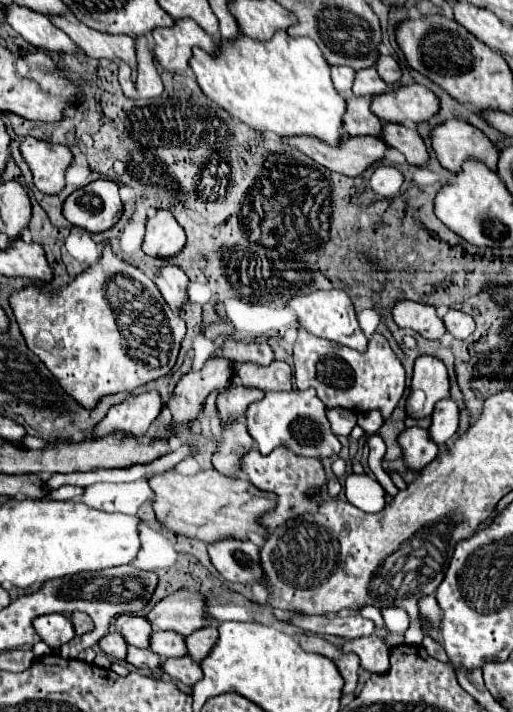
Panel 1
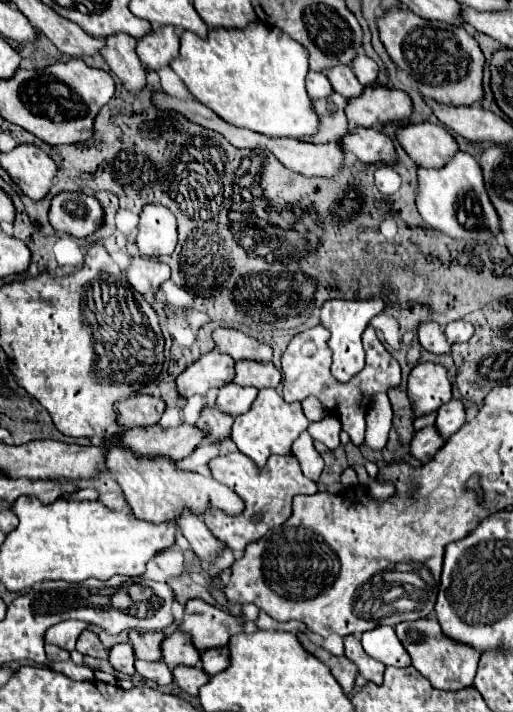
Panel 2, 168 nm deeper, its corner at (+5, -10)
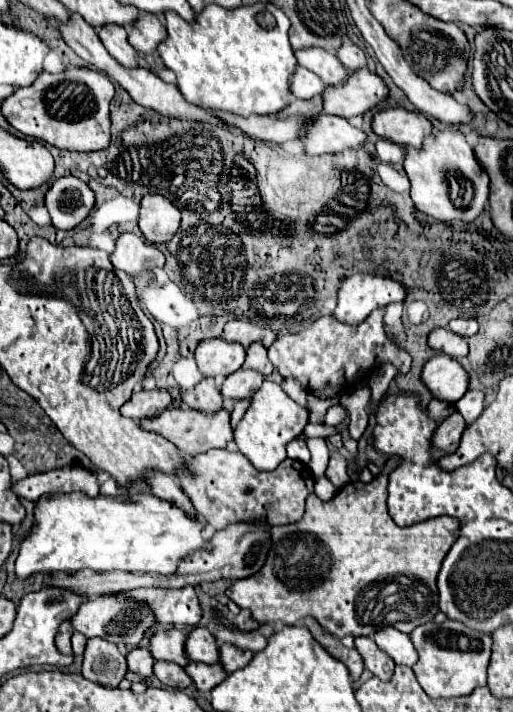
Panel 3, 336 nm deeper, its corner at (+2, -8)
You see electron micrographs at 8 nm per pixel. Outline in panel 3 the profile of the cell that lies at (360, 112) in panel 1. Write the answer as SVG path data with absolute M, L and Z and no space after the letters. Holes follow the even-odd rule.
M315 97L311 101L299 101L291 99L285 109L271 115L251 115L251 117L239 117L225 111L211 113L221 119L223 123L241 129L245 135L261 141L271 143L285 143L285 141L297 141L299 139L299 125L303 125L303 117L307 113L319 113L321 111L321 97Z

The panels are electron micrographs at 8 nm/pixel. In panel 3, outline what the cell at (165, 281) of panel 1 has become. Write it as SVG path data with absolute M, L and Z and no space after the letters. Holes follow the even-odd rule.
M121 233L111 253L111 263L115 269L121 269L129 275L147 271L149 267L163 267L165 255L147 239L141 239L133 233Z

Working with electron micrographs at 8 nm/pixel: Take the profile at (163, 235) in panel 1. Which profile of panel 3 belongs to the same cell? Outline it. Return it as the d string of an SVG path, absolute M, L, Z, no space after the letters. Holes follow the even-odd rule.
M145 195L141 201L139 229L151 243L167 243L173 239L181 223L181 211L161 195Z

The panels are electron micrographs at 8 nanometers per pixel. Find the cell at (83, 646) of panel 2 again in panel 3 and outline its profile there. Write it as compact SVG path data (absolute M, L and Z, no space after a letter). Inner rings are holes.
M89 639L81 673L93 683L113 689L127 673L127 659L117 645L111 645L103 639Z

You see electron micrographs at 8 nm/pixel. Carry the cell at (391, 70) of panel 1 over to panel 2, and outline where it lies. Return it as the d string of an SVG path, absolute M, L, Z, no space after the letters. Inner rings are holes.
M358 55L356 63L352 63L352 67L354 67L354 73L356 73L356 77L360 79L360 83L364 87L376 85L376 79L378 79L378 65L376 65L376 61L372 61L366 55Z

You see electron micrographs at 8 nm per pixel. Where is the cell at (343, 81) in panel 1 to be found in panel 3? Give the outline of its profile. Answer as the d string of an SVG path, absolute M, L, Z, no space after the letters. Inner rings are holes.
M297 67L295 73L291 75L289 91L297 99L313 99L313 97L323 93L323 87L325 87L325 83L315 73L311 73L303 67Z

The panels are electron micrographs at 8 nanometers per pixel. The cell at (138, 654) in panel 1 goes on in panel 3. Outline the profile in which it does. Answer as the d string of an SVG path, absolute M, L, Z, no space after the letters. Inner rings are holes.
M157 661L155 663L155 677L167 685L167 687L177 687L177 689L185 689L189 687L193 681L191 677L183 671L183 667L179 665L171 665L167 661Z

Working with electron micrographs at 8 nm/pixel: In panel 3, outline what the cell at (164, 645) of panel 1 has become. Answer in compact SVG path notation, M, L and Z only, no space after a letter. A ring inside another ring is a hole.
M195 627L187 637L187 657L191 657L191 661L217 663L219 647L215 635L205 627Z

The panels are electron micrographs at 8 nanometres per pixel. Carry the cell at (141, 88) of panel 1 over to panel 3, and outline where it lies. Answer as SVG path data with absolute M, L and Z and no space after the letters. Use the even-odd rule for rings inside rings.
M103 25L99 29L99 39L111 57L115 57L123 67L137 67L135 49L127 41L127 31L121 25Z

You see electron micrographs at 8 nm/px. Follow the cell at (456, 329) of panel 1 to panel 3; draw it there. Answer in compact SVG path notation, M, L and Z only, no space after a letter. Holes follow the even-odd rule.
M453 319L449 323L449 329L461 337L471 337L477 333L479 329L479 323L475 319Z

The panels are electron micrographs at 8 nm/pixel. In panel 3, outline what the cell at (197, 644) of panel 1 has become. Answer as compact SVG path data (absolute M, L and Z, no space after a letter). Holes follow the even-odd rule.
M223 643L221 645L221 665L227 673L233 673L237 669L243 669L249 661L253 659L253 653L251 651L243 651L231 643Z

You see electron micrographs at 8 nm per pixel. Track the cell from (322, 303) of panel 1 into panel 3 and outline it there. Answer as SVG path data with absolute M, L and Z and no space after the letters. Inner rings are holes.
M355 273L341 283L335 317L349 325L359 325L373 309L395 301L405 301L407 289L389 277Z

